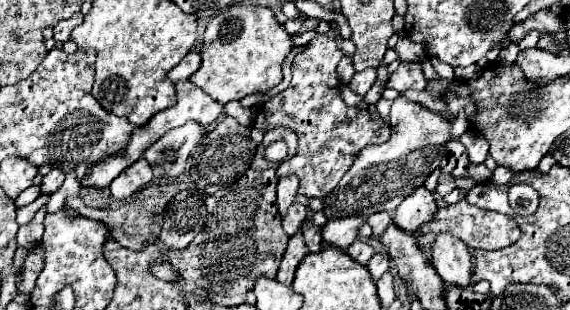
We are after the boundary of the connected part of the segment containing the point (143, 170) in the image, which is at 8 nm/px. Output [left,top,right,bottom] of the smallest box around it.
[109,157,153,199]

